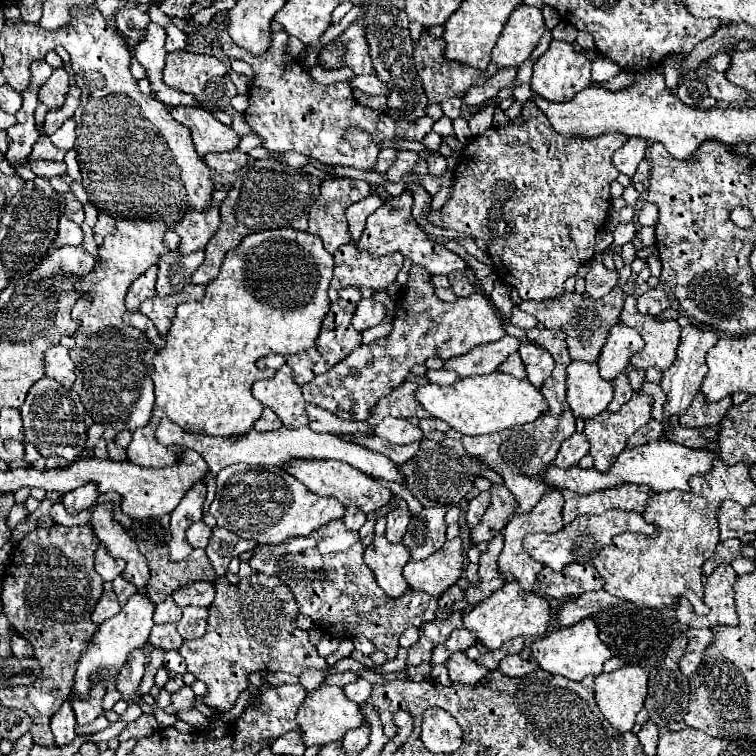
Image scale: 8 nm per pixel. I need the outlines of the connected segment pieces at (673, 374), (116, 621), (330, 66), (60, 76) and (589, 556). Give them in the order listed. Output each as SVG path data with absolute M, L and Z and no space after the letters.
M684 326L682 328L682 336L680 336L680 346L678 346L676 360L670 367L662 374L662 382L660 388L666 394L666 404L664 404L664 414L666 418L670 418L672 414L676 414L678 418L682 416L682 412L686 412L686 408L690 408L692 398L696 396L696 392L700 390L700 384L708 372L706 368L706 354L712 346L716 346L718 336L716 332L706 332L706 330L698 330L694 326Z
M134 594L130 596L130 600L122 606L122 610L102 622L102 626L98 628L98 632L90 638L90 644L86 648L86 652L82 652L82 656L76 662L76 674L74 674L74 686L72 686L72 698L78 696L80 700L86 700L86 696L90 696L90 688L92 688L92 674L94 672L102 672L102 670L120 670L122 666L126 666L130 654L134 650L144 650L148 646L148 636L150 630L154 626L152 616L154 616L154 602L146 596Z
M332 40L326 46L320 48L318 54L318 66L322 66L324 70L336 70L344 66L344 52L346 52L346 44L342 44L340 40Z
M56 68L52 72L52 76L48 78L48 82L40 88L40 94L38 94L38 100L48 108L48 110L54 110L54 108L62 108L64 104L64 96L70 88L70 78L68 78L68 72L64 68Z
M608 510L604 514L596 516L578 516L572 524L564 526L556 534L530 534L524 538L524 548L530 558L542 562L544 566L550 566L552 570L562 570L568 562L578 562L578 564L588 564L594 560L600 550L608 544L612 544L614 536L622 532L638 532L638 534L654 534L654 526L644 522L644 518L636 512L624 512L624 510Z

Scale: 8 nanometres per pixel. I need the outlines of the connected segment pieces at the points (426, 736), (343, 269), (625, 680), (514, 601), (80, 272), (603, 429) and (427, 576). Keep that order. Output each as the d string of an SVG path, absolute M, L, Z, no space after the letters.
M434 706L422 714L420 738L430 752L452 754L462 744L462 728L446 710Z
M348 242L334 254L334 276L330 282L330 300L338 298L338 290L344 286L370 286L386 288L394 284L396 274L402 268L402 256L396 252L392 256L374 258L370 252L362 252L356 244Z
M624 666L614 672L604 672L596 676L594 680L594 692L596 692L596 704L602 710L602 714L608 718L608 722L618 728L618 732L630 732L636 714L644 708L644 698L646 698L646 674L640 666Z
M506 582L500 590L492 592L482 604L462 616L462 624L468 632L476 636L480 644L488 650L498 650L504 640L522 636L522 638L542 638L550 622L550 604L538 594L530 592L526 598L520 596L520 586L516 582Z
M64 246L54 250L52 256L42 258L42 262L28 276L28 282L42 280L44 276L52 276L52 274L68 274L68 276L84 278L88 272L92 272L94 264L96 258L90 256L84 246Z
M634 394L630 398L630 402L624 404L618 412L602 412L600 416L586 420L584 434L590 442L590 456L594 458L594 468L598 472L606 472L614 464L618 454L626 448L628 436L632 436L640 426L648 424L650 412L652 412L652 398L646 396L646 394Z
M460 538L446 540L444 546L426 560L410 560L404 566L404 578L414 590L424 590L432 596L442 596L458 582L464 568L464 554Z

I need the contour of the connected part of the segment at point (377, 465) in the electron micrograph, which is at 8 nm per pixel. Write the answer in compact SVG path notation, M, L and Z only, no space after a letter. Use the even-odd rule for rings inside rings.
M171 421L171 426L158 427L155 433L156 440L164 446L170 444L178 444L184 448L192 448L196 450L210 466L210 472L216 476L224 466L236 464L236 462L246 462L246 464L268 464L268 466L282 466L286 464L286 460L340 460L346 462L354 468L358 468L360 472L366 472L368 476L374 478L382 478L388 482L396 482L396 484L406 484L406 476L402 476L402 470L398 464L394 464L388 456L382 456L366 446L354 444L354 442L346 442L338 436L332 434L318 434L314 430L310 430L308 426L298 428L298 430L290 430L286 426L282 426L280 430L274 432L256 432L256 430L248 430L240 436L202 436L202 434L194 434L190 430L185 430L182 427Z

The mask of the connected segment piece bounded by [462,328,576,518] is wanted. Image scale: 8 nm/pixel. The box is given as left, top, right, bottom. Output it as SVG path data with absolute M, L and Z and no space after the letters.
M532 328L532 330L526 330L526 336L528 340L546 348L556 360L556 368L550 380L546 380L546 384L542 386L542 394L548 402L548 412L542 414L532 424L520 424L520 426L494 432L494 434L484 434L484 436L462 436L462 444L466 452L482 460L482 464L492 466L492 470L504 478L504 486L512 492L518 504L518 508L510 518L514 518L516 514L530 512L546 492L554 490L554 486L548 486L546 482L542 482L542 472L546 472L546 468L554 460L562 440L566 440L570 434L576 432L576 418L574 418L574 412L570 412L570 406L566 402L566 366L570 364L570 356L566 350L564 334L558 334L546 328L544 330Z

